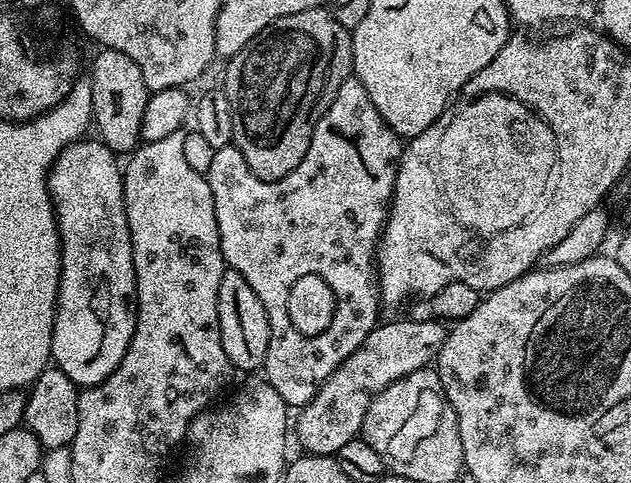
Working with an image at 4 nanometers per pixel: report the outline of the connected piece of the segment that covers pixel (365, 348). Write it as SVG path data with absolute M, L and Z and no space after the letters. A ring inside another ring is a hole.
M409 317L388 323L384 321L375 326L362 344L333 371L332 377L326 379L316 397L299 410L296 431L303 446L302 449L311 455L336 455L345 442L357 438L362 430L364 417L367 415L368 405L373 396L378 395L396 380L411 375L422 367L429 366L437 358L440 348L443 347L447 330L447 324L443 320L411 319Z

